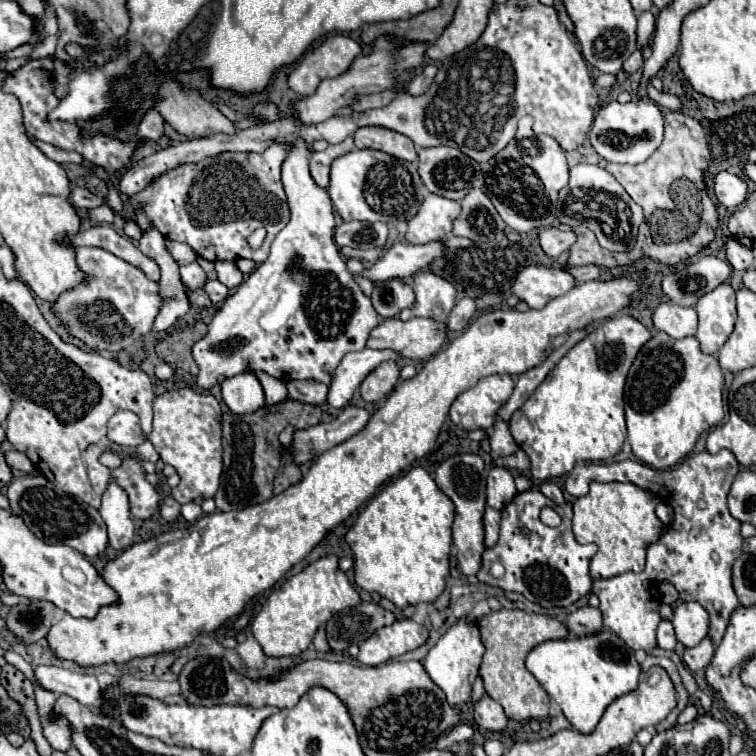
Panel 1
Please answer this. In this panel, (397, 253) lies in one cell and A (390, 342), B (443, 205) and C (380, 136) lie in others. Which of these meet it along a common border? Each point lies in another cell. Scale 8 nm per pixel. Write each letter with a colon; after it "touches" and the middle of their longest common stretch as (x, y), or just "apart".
A: apart
B: touches (421, 244)
C: apart

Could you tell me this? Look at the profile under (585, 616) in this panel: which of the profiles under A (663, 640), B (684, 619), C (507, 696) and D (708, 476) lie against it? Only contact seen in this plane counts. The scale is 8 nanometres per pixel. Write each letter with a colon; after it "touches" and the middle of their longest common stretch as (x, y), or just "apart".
A: apart
B: apart
C: touches (566, 628)
D: touches (601, 617)

